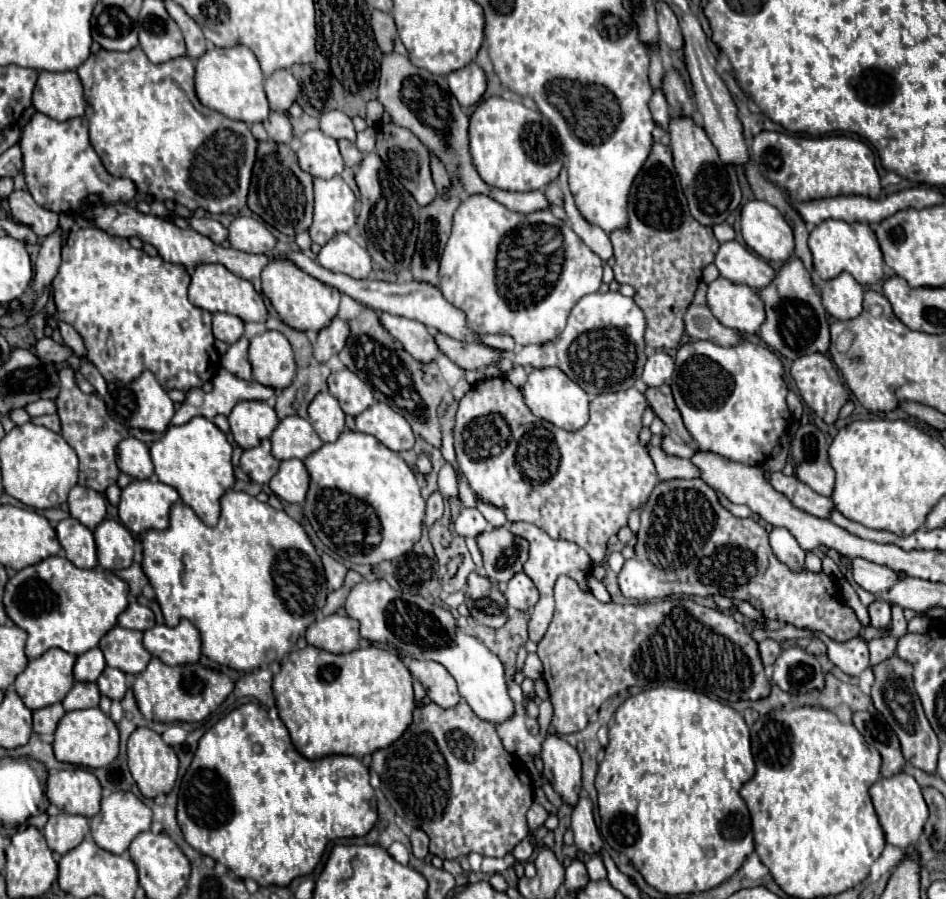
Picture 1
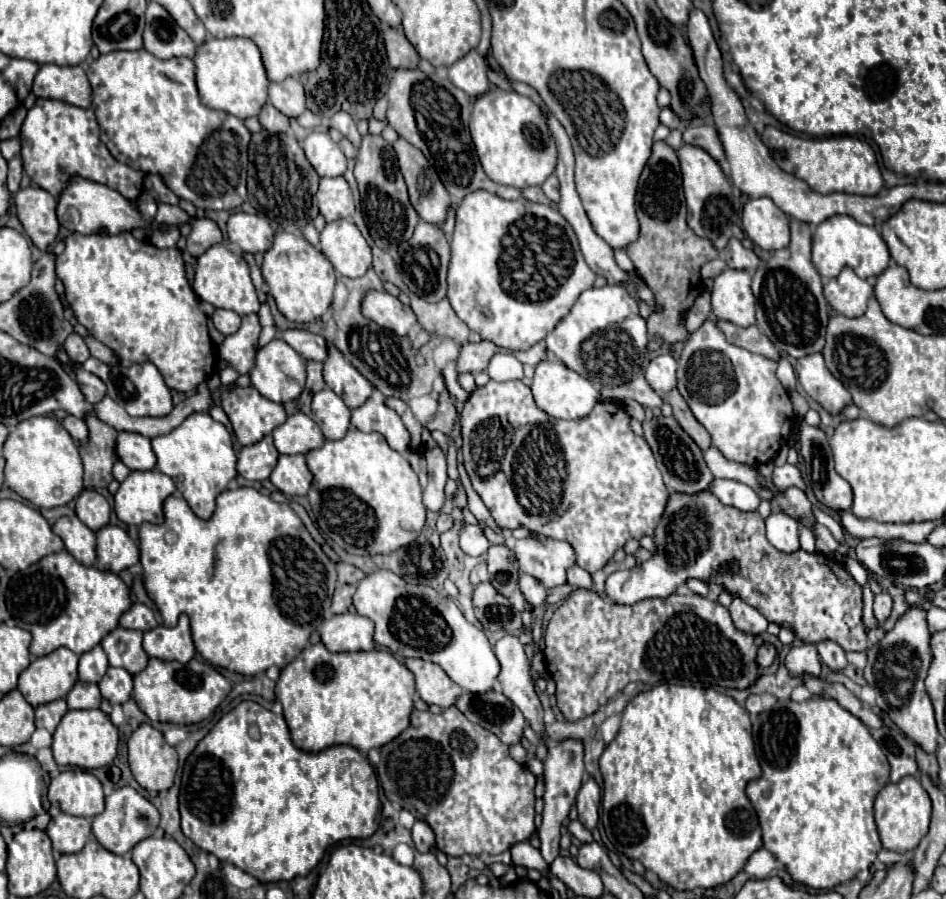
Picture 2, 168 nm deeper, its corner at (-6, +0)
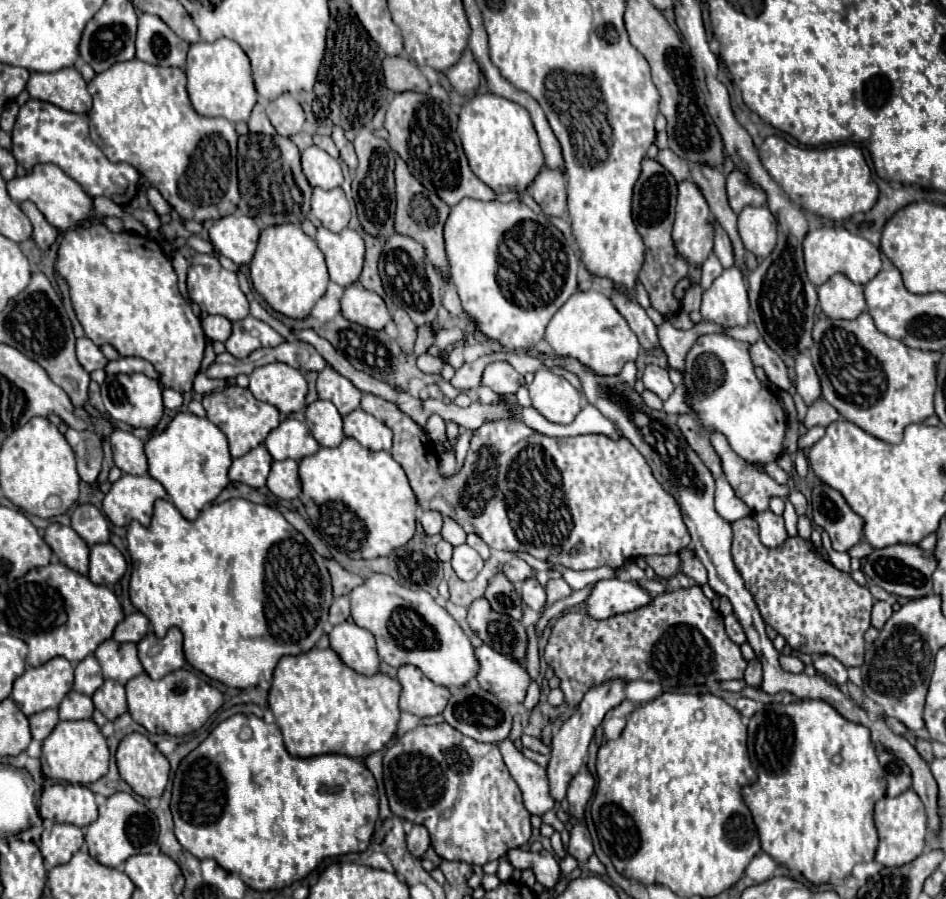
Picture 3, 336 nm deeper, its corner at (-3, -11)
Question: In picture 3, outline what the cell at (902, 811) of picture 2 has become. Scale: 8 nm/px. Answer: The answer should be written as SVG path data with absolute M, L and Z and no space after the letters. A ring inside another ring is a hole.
M905 790L903 794L895 798L885 796L875 804L875 828L879 834L879 846L877 846L875 860L883 866L909 864L923 852L923 846L925 846L925 834L927 834L925 806L913 790Z

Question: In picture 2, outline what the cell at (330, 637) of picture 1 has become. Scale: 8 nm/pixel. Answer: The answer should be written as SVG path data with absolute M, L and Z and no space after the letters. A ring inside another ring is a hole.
M356 613L334 615L320 627L322 643L332 653L342 651L372 651L374 645L374 623L368 617Z

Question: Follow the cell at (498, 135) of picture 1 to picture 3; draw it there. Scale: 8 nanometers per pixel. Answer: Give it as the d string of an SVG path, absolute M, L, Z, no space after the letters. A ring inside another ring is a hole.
M485 92L467 100L459 112L457 132L461 134L461 144L473 174L497 194L509 190L525 192L545 166L529 112L507 98Z

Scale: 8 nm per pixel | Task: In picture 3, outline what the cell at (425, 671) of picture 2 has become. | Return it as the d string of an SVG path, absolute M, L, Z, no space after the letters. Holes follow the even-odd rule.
M401 666L397 680L401 682L401 710L419 718L441 714L451 698L445 686L433 684L417 666Z

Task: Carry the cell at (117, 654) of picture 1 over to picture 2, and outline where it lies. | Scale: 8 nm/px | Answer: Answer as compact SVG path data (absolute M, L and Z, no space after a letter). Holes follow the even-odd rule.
M116 627L102 639L102 649L112 667L122 667L132 675L148 665L148 655L142 649L142 631Z

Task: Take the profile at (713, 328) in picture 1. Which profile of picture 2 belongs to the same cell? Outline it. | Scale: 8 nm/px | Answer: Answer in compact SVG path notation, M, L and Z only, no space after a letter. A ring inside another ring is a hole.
M720 321L718 327L724 331L726 339L738 347L744 347L752 353L758 353L758 355L764 355L766 359L780 359L780 353L776 351L774 343L756 327L738 327L730 321Z

